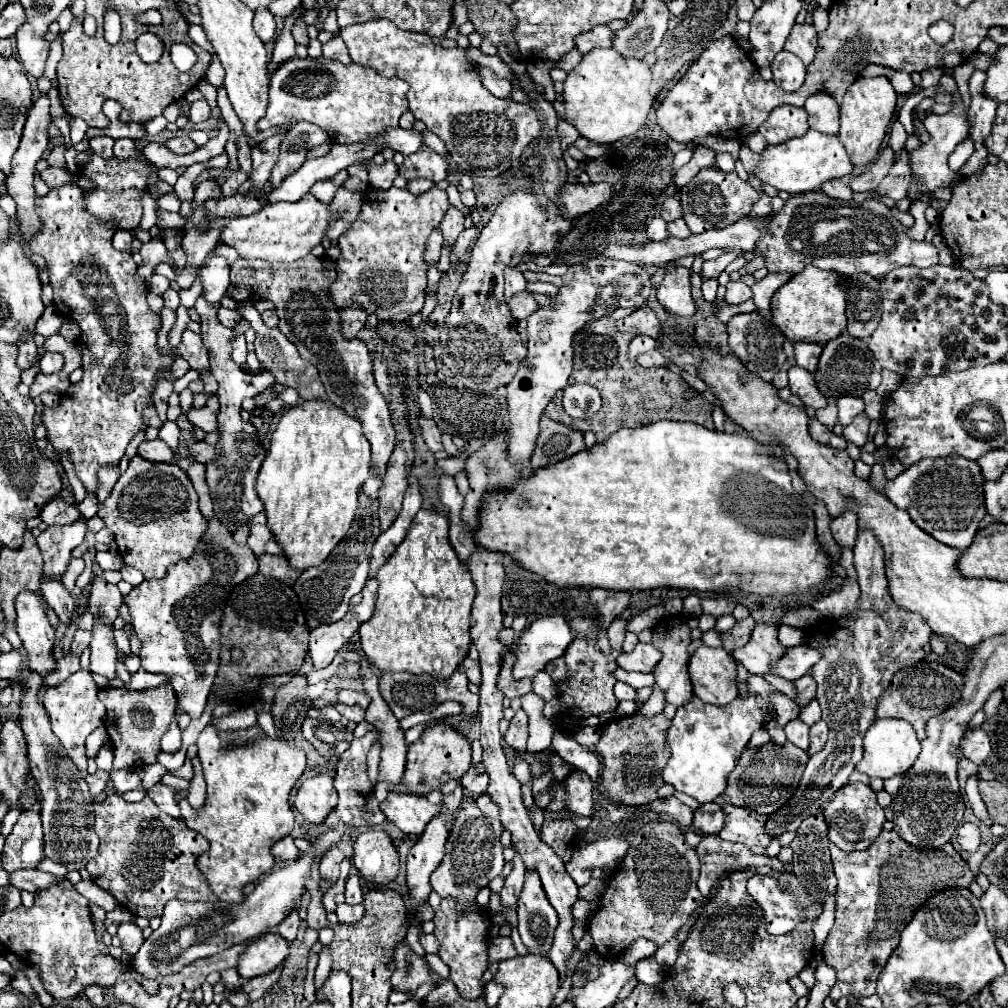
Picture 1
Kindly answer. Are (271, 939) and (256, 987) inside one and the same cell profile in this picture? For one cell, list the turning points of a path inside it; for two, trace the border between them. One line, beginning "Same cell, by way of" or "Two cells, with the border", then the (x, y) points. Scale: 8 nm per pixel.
Two cells, with the border (244, 981), (251, 980), (252, 978), (255, 978), (256, 976), (261, 976), (262, 974), (267, 974), (269, 971), (275, 970), (276, 966), (282, 965)

